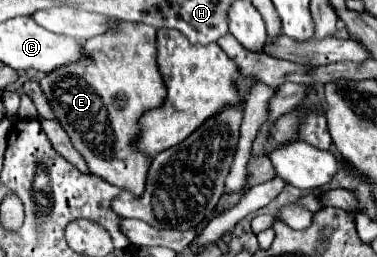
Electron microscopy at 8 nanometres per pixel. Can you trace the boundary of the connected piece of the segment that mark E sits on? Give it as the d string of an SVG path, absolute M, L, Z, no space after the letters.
M125 23L119 37L115 37L115 33L105 33L103 37L85 41L83 47L87 49L91 61L83 61L83 65L69 65L67 69L57 69L55 73L49 73L45 79L41 79L41 89L49 97L57 121L69 133L75 149L85 157L91 173L137 197L145 191L147 171L151 165L151 155L135 149L135 141L139 137L139 117L151 109L161 107L167 97L167 87L157 69L155 37L157 31L149 25Z

